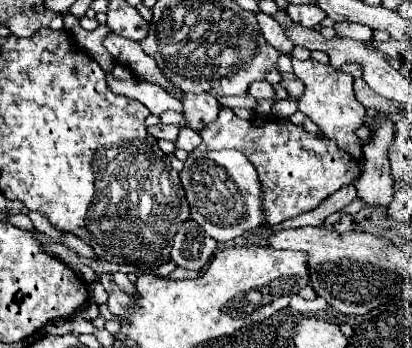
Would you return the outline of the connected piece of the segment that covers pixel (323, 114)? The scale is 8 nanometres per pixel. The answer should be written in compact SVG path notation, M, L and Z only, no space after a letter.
M293 58L295 76L305 82L305 94L299 98L299 110L311 118L321 130L325 138L337 140L339 148L347 150L351 156L361 156L361 140L355 136L355 130L363 126L365 108L357 102L353 92L353 76L335 70L329 64L321 64L317 60L295 60Z

